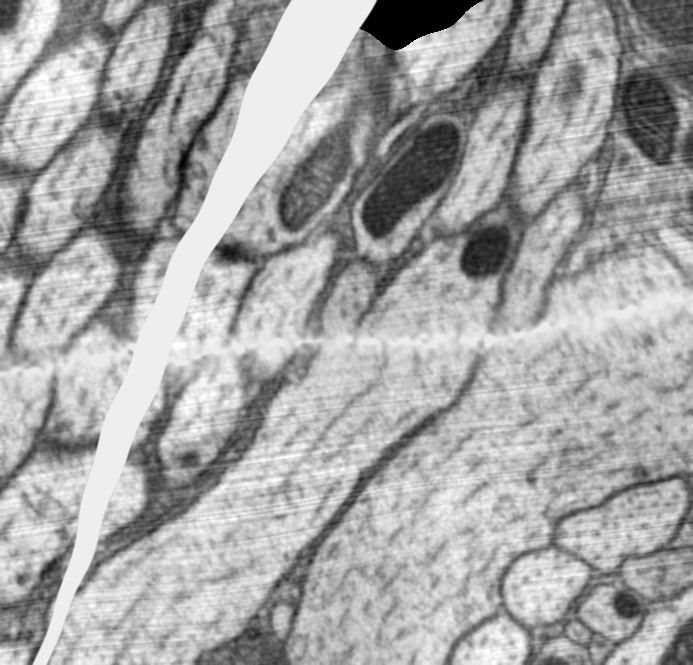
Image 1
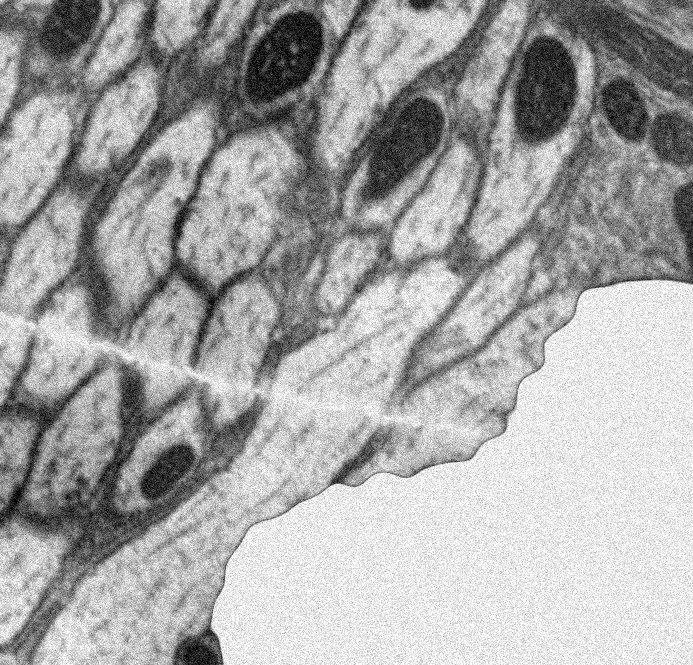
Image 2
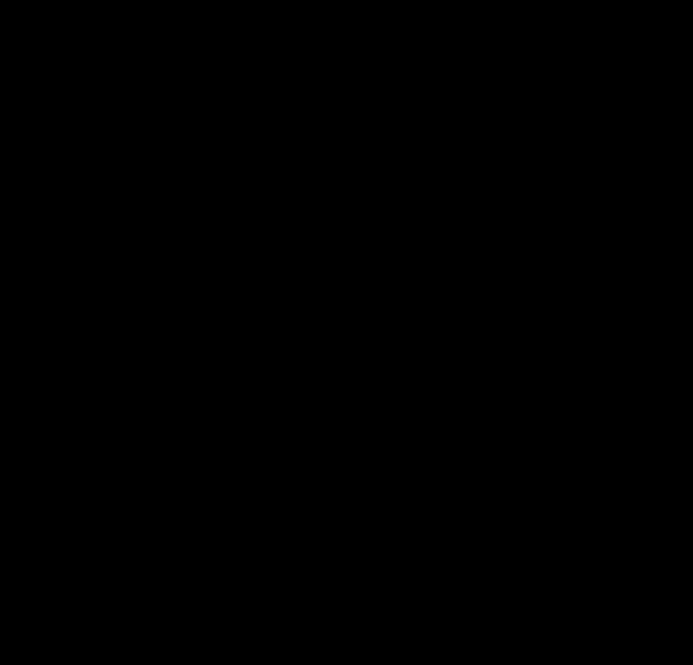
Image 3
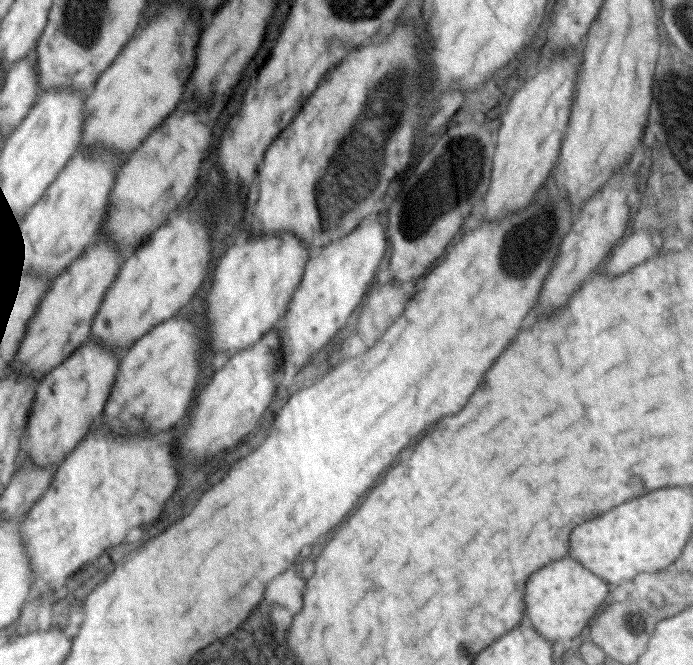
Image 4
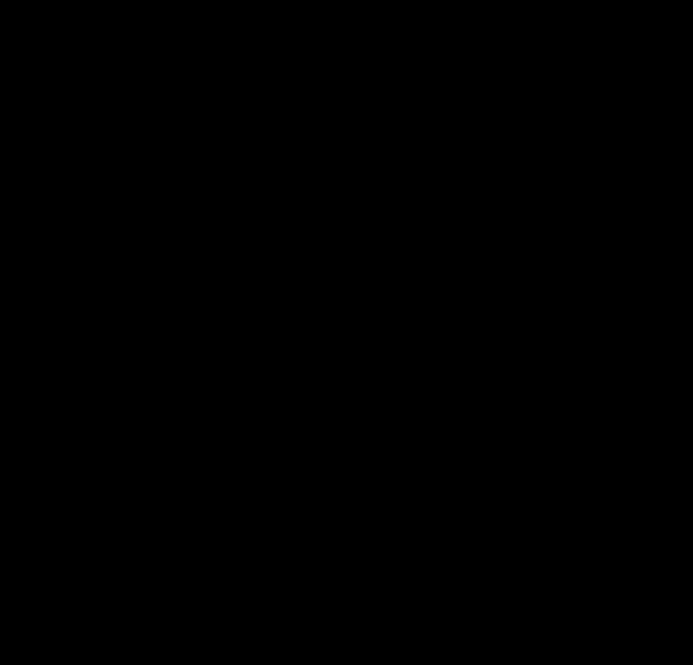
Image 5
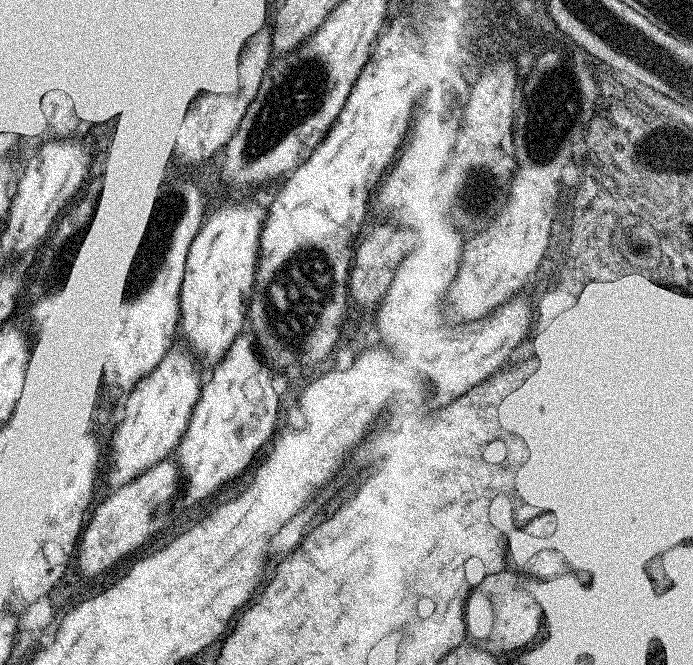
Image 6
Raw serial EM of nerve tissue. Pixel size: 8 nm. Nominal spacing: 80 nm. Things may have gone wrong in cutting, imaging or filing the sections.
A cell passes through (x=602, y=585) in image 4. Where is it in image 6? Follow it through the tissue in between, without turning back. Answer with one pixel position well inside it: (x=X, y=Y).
(x=505, y=611)

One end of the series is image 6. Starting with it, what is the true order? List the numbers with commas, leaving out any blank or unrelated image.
6, 2, 1, 4

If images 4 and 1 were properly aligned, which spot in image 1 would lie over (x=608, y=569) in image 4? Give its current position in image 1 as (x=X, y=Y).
(x=600, y=551)

